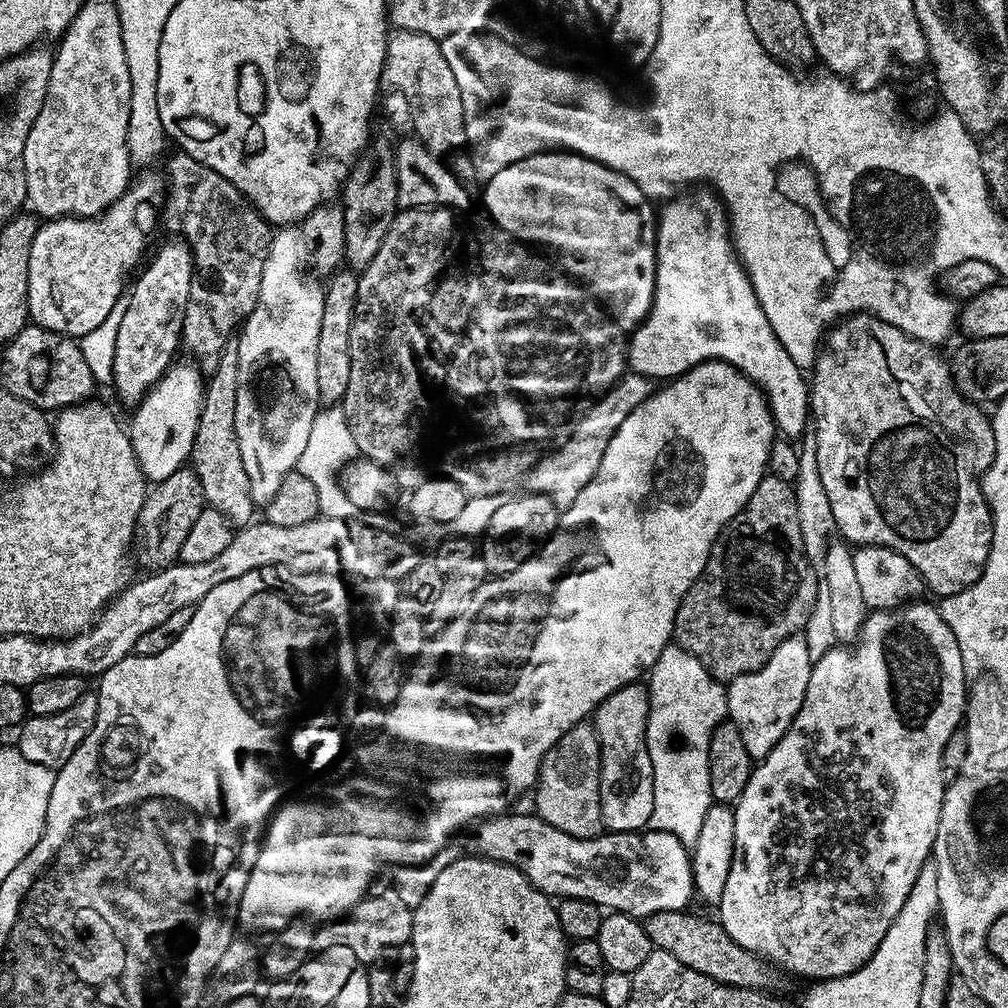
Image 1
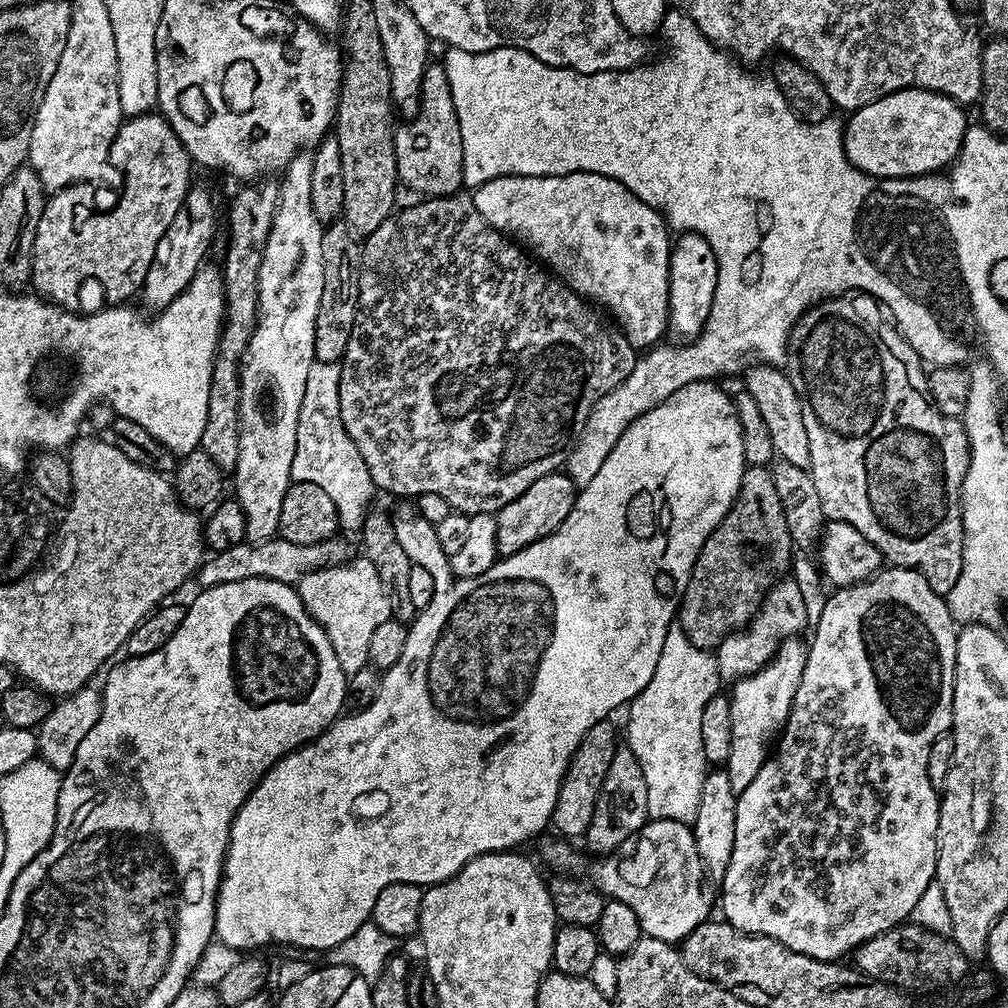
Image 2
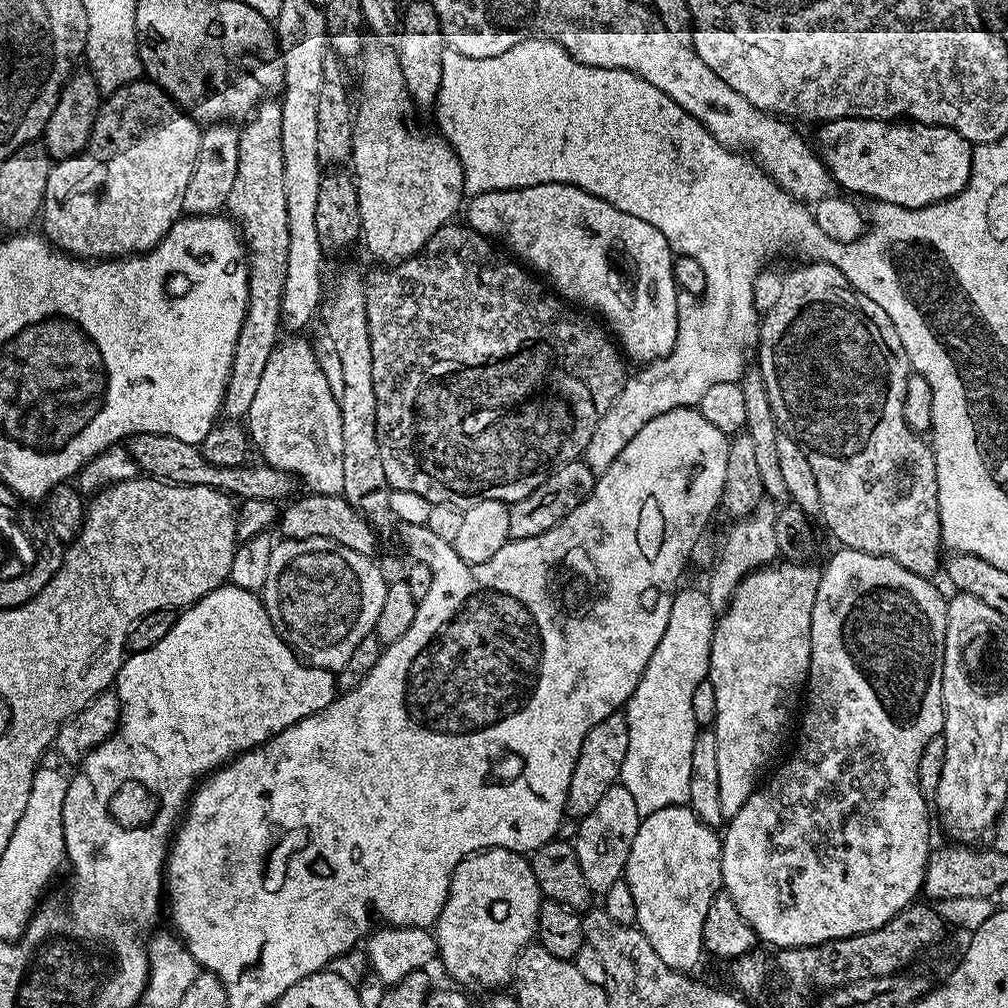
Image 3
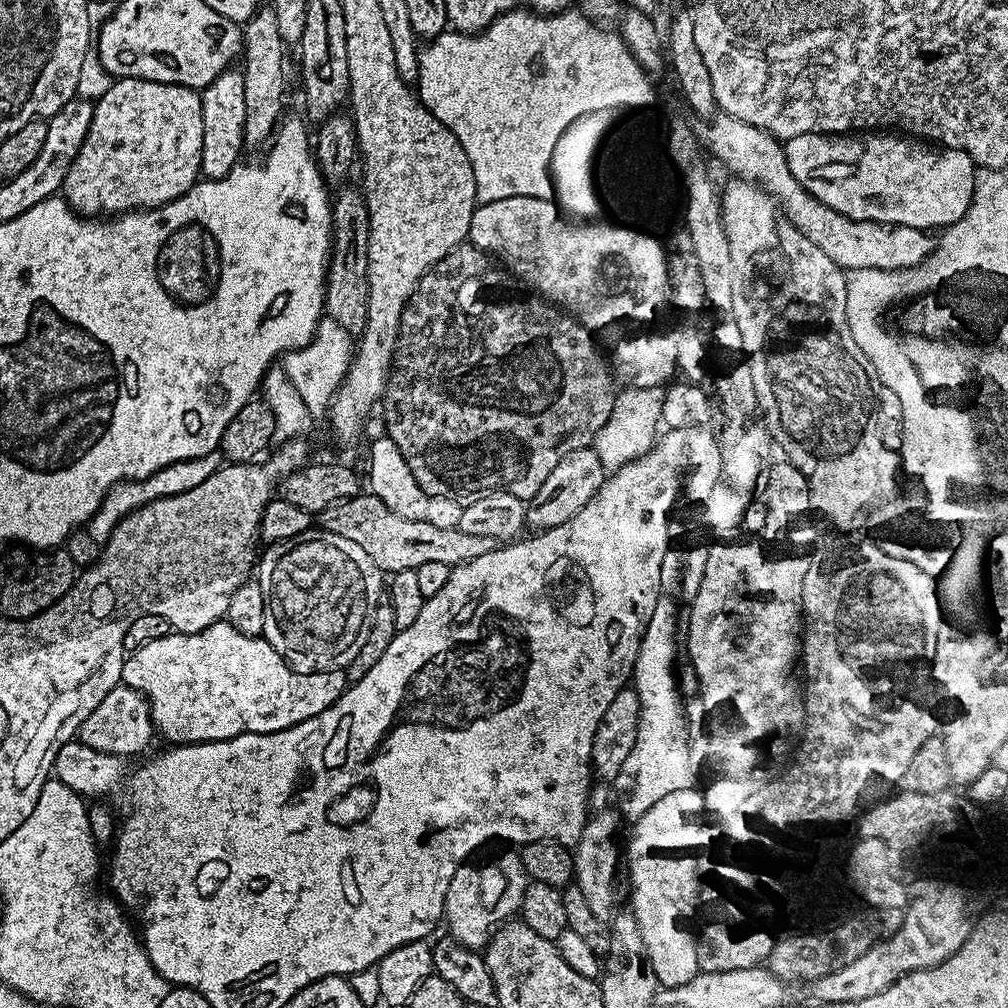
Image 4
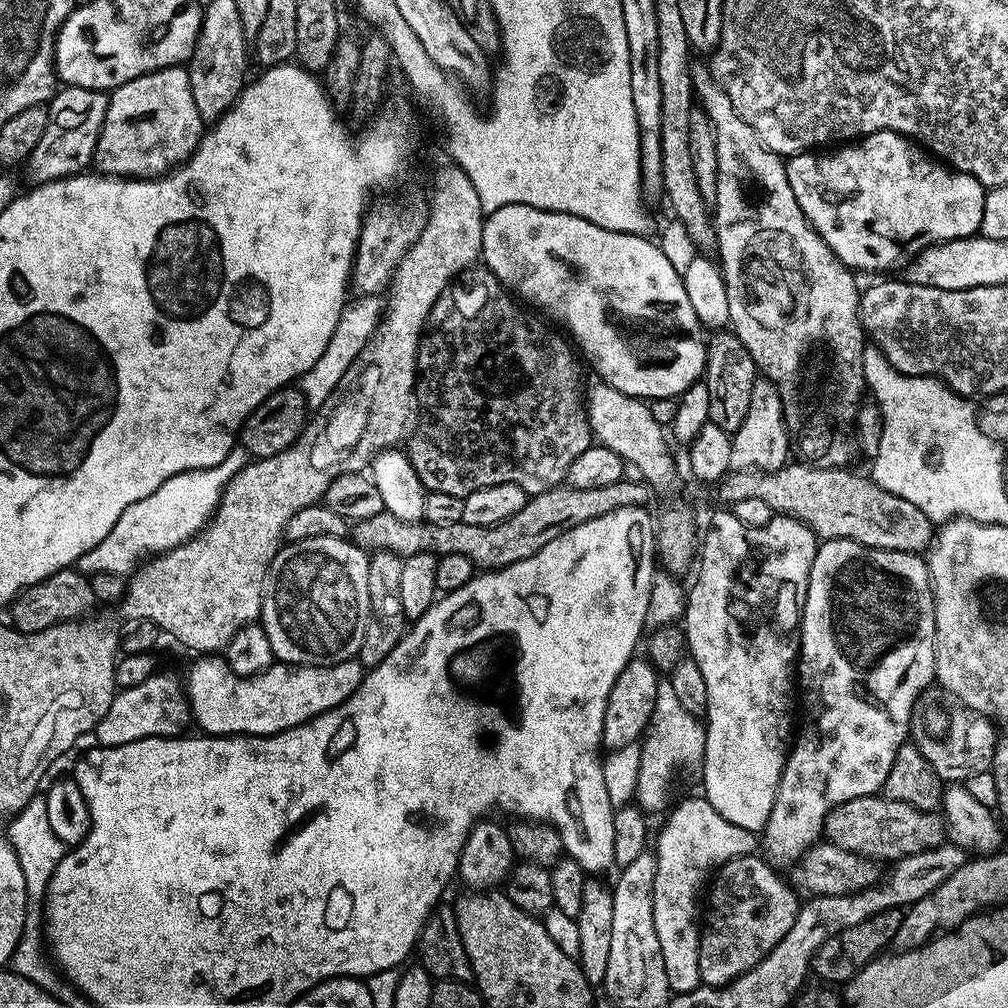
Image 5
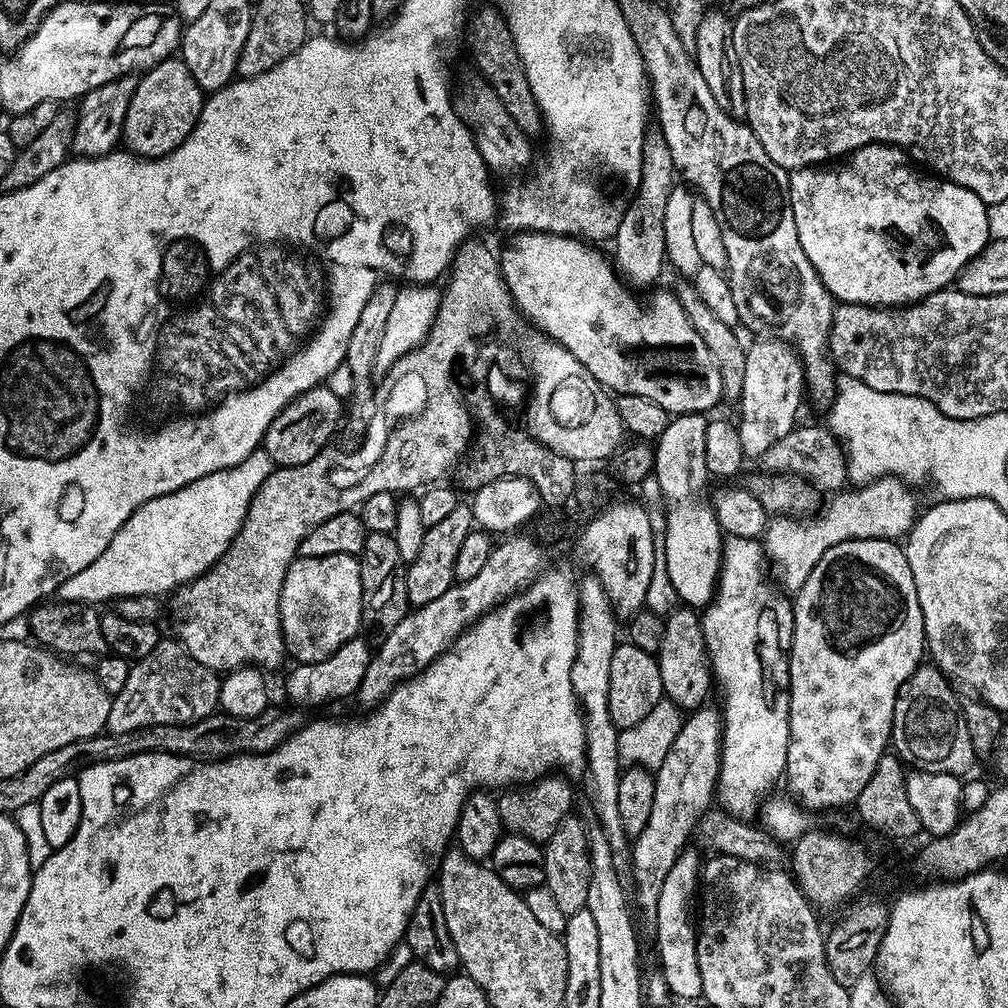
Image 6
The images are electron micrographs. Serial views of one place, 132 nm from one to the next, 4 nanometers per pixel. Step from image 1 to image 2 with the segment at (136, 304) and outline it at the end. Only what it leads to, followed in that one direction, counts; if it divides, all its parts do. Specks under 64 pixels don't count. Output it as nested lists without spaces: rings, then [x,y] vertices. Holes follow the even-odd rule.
[[[193,183],[182,206],[178,206],[178,214],[174,214],[174,222],[170,222],[166,234],[162,234],[162,242],[158,242],[158,250],[154,250],[154,262],[150,262],[150,270],[144,279],[142,297],[152,310],[170,306],[170,302],[190,286],[194,274],[207,261],[204,259],[215,236],[216,204],[212,201],[212,192],[204,184]]]

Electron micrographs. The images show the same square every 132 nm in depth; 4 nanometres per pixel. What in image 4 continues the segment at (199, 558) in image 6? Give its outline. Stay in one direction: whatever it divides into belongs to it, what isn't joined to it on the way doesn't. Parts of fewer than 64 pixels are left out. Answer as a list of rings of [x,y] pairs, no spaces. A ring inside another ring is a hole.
[[[215,451],[198,458],[174,462],[170,466],[158,470],[153,476],[147,476],[145,480],[133,480],[117,484],[115,488],[111,488],[104,495],[104,500],[100,503],[100,511],[88,521],[86,529],[90,534],[90,538],[94,538],[96,543],[103,546],[110,538],[112,531],[116,529],[116,523],[124,516],[130,515],[135,508],[141,508],[144,504],[149,504],[151,500],[177,496],[183,492],[194,490],[194,486],[199,486],[201,482],[206,482],[206,478],[210,478],[210,474],[217,472],[221,466],[221,453]]]

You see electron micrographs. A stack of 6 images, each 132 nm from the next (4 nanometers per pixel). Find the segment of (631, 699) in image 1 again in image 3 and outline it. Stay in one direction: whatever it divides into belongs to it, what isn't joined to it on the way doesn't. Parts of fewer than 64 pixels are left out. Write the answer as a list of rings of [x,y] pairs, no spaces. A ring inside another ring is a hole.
[[[617,782],[610,790],[606,790],[598,806],[594,806],[594,810],[579,821],[580,829],[574,835],[574,843],[586,886],[590,886],[592,893],[602,894],[610,890],[610,886],[614,886],[614,882],[623,877],[624,867],[630,858],[630,846],[634,846],[634,834],[638,834],[641,819],[630,790]]]

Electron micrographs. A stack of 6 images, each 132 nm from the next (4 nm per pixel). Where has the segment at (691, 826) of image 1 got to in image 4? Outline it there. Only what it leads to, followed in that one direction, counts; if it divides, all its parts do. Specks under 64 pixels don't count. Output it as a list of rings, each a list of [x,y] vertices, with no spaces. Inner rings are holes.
[[[661,602],[656,605],[654,614],[640,644],[640,653],[636,659],[634,687],[640,703],[640,721],[638,722],[638,742],[630,750],[618,778],[614,781],[616,804],[625,821],[635,822],[655,806],[666,794],[686,790],[697,783],[697,765],[690,758],[690,739],[688,727],[684,721],[684,700],[676,689],[678,659],[676,651],[682,648],[682,620],[676,617],[677,605]]]

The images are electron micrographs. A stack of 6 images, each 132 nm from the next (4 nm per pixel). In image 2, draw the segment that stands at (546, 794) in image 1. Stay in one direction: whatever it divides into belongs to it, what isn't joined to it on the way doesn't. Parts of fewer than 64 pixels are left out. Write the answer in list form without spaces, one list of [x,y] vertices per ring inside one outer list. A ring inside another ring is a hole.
[[[611,719],[599,720],[594,722],[594,726],[590,726],[590,730],[586,730],[564,773],[564,782],[559,788],[555,808],[552,811],[551,827],[556,828],[559,831],[557,833],[567,839],[572,840],[574,836],[583,837],[594,818],[594,806],[598,802],[606,770],[610,762],[614,762],[614,754],[618,747],[616,728],[612,723]]]

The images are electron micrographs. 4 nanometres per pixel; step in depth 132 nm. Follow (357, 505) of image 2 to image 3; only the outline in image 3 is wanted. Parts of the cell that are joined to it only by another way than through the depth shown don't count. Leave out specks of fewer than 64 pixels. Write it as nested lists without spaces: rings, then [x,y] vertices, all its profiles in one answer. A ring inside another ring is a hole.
[[[288,338],[277,346],[266,362],[266,370],[262,370],[262,382],[254,394],[254,406],[250,406],[247,419],[261,420],[260,440],[264,443],[263,463],[269,464],[302,481],[305,489],[321,496],[339,496],[342,493],[342,414],[340,401],[332,392],[326,374],[320,368],[317,353],[304,338]]]

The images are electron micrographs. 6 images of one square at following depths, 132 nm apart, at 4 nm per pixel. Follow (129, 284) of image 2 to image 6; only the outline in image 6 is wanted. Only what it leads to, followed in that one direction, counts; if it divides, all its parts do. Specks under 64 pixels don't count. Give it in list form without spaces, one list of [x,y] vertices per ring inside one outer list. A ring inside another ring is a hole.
[[[169,58],[147,69],[137,79],[130,110],[126,110],[123,147],[149,158],[170,154],[188,137],[190,130],[194,130],[205,99],[205,93],[201,92],[198,82],[194,82],[194,74],[190,74],[183,60]]]

